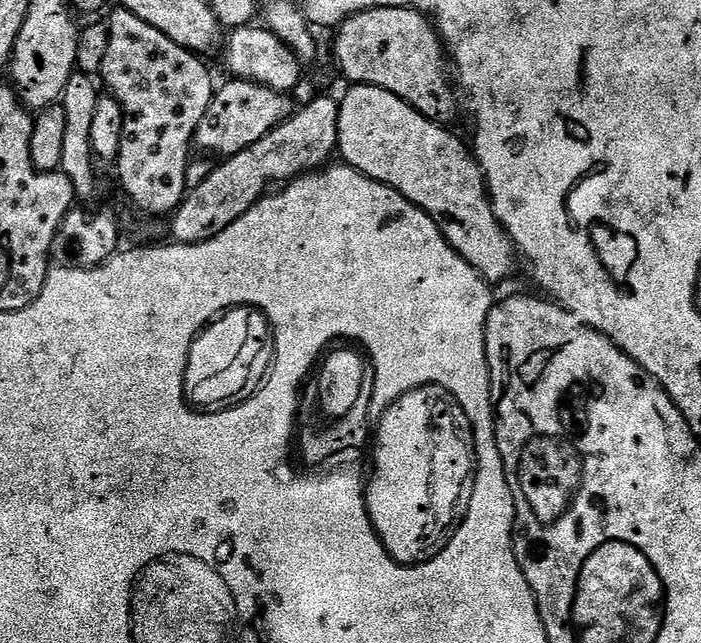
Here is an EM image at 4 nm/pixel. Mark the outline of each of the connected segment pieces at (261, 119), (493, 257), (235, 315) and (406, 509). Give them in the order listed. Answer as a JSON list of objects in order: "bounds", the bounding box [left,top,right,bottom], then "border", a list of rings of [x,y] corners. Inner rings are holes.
[{"bounds":[195,78,290,158],"border":[[[232,78],[229,81],[229,84],[215,89],[210,106],[206,114],[202,114],[202,122],[198,122],[196,131],[195,147],[212,158],[227,158],[246,150],[246,146],[254,146],[254,142],[266,138],[268,132],[290,115],[289,97],[285,93],[275,92],[273,88],[256,84],[253,80]]]},{"bounds":[338,84,518,282],"border":[[[352,84],[349,92],[345,94],[344,101],[341,99],[338,104],[340,117],[338,118],[338,152],[344,155],[343,163],[349,168],[355,168],[357,172],[368,176],[372,180],[377,180],[379,184],[390,186],[394,190],[398,190],[398,194],[402,194],[402,198],[406,198],[414,206],[418,206],[423,210],[433,222],[438,226],[440,233],[446,238],[446,242],[453,250],[462,257],[470,266],[474,266],[480,275],[489,282],[495,280],[504,280],[518,265],[518,253],[512,246],[512,239],[504,233],[504,228],[498,222],[498,218],[492,209],[492,203],[488,200],[488,190],[484,187],[484,175],[480,172],[480,165],[476,162],[476,157],[469,150],[469,147],[459,140],[452,132],[447,132],[443,123],[428,120],[418,110],[414,110],[402,98],[398,98],[394,94],[390,94],[386,90],[382,90],[378,86],[370,86],[369,84]]]},{"bounds":[184,308,274,410],"border":[[[233,308],[231,312],[226,312],[223,316],[213,319],[212,323],[209,324],[208,327],[197,336],[194,343],[192,343],[192,349],[188,355],[188,364],[184,368],[185,397],[200,410],[216,410],[221,406],[231,406],[239,401],[248,400],[255,394],[256,389],[263,385],[264,378],[267,376],[269,367],[272,363],[273,355],[274,345],[272,342],[272,330],[268,327],[268,319],[265,318],[264,313],[257,312],[254,308]]]},{"bounds":[366,384,474,564],"border":[[[427,384],[411,388],[404,396],[391,401],[385,407],[380,423],[375,425],[374,432],[376,453],[372,456],[372,477],[366,480],[368,516],[384,548],[397,564],[425,564],[448,545],[457,527],[458,513],[474,475],[472,427],[462,406],[445,388]]]}]

